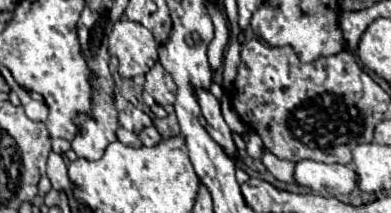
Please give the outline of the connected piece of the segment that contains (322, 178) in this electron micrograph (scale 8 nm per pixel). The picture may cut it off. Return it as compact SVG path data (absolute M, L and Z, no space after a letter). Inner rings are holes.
M299 160L295 164L295 182L315 192L331 196L349 194L355 190L355 170L343 164L323 164L315 160Z

